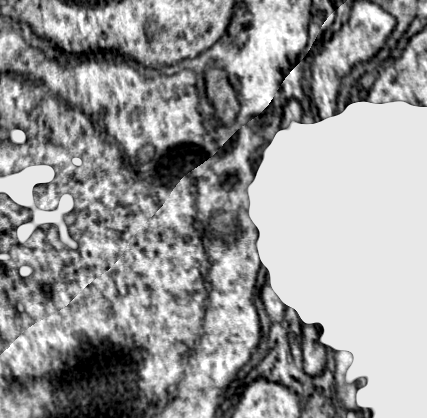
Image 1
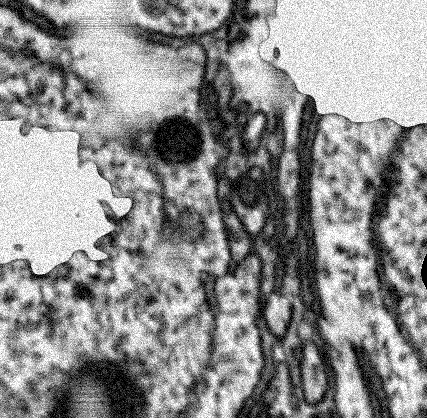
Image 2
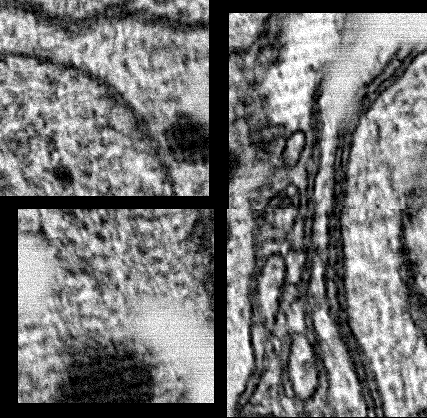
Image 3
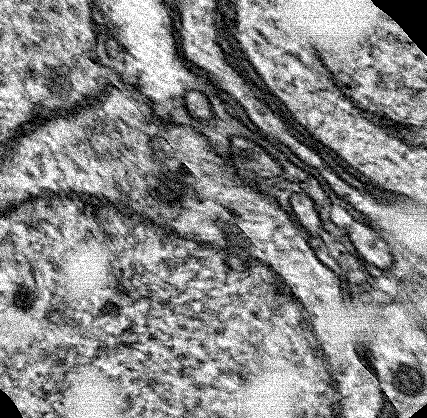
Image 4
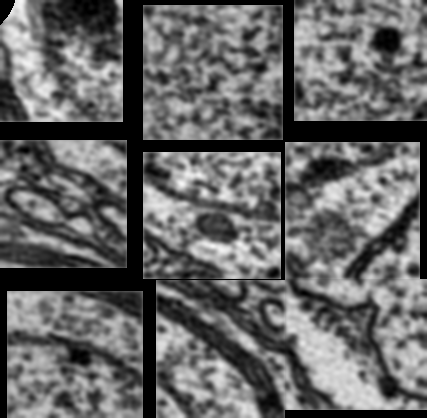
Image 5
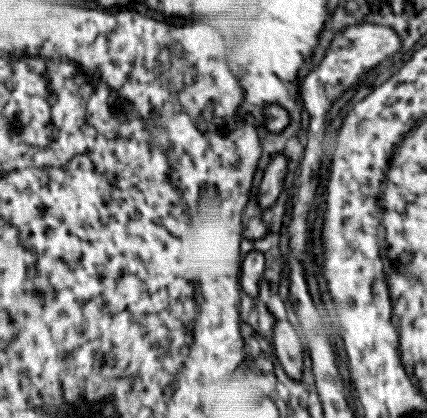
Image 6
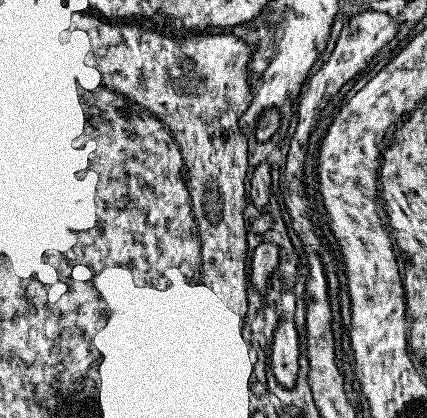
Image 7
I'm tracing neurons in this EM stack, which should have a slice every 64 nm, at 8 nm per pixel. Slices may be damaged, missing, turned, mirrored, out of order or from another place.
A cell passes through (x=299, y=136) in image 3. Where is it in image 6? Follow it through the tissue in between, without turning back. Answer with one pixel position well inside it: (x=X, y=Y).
(x=277, y=116)

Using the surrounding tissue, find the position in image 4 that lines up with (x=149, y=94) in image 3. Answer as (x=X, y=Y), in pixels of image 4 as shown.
(x=113, y=178)

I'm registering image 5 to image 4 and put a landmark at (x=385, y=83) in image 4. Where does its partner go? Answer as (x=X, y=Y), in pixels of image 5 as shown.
(x=93, y=401)

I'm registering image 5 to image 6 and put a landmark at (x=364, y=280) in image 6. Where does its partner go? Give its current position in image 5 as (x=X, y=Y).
(x=87, y=326)

